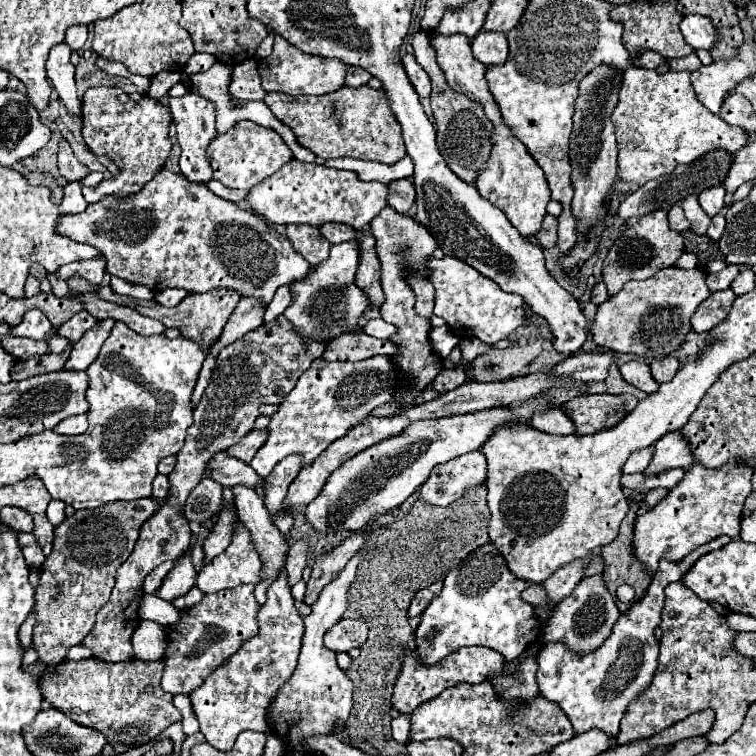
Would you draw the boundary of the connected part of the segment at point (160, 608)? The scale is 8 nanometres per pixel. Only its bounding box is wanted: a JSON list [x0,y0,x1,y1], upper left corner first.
[142,595,180,625]

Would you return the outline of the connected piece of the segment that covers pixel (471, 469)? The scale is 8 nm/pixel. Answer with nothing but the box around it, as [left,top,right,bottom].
[420,451,486,507]

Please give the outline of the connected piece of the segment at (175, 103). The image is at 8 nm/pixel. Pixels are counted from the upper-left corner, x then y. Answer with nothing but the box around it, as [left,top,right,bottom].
[168,93,214,183]

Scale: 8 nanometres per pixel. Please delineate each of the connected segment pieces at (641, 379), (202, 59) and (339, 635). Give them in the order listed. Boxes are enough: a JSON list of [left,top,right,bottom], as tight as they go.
[[620,361,658,393],[186,53,216,75],[324,619,368,651]]

